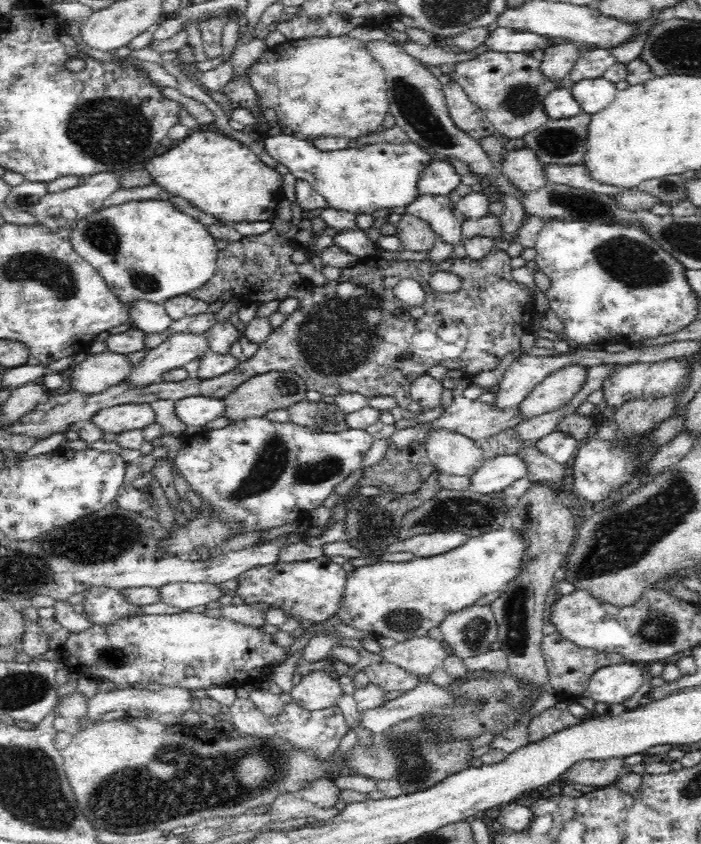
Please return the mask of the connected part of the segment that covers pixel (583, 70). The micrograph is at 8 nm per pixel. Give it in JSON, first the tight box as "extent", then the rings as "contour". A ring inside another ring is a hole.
{"extent":[569,45,616,84],"contour":[[[582,45],[580,58],[576,61],[569,78],[575,84],[585,79],[601,78],[615,62],[616,58],[611,49]]]}

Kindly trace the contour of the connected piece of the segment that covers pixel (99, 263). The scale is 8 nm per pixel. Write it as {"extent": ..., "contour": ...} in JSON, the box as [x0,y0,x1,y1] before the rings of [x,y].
{"extent":[69,200,219,304],"contour":[[[140,200],[114,206],[101,212],[88,214],[85,218],[70,223],[69,241],[86,262],[89,262],[108,283],[118,298],[126,304],[130,299],[144,298],[163,302],[167,298],[189,293],[202,286],[217,266],[219,253],[216,237],[207,226],[200,224],[194,216],[182,212],[172,202]]]}

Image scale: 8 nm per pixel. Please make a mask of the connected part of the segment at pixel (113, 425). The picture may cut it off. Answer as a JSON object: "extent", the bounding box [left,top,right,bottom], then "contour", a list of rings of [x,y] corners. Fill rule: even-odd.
{"extent":[91,404,156,435],"contour":[[[119,404],[100,410],[91,418],[104,430],[116,435],[130,430],[146,430],[156,424],[156,410],[151,404]]]}

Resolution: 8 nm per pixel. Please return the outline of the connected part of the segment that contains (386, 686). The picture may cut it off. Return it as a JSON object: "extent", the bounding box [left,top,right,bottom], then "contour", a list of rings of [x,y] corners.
{"extent":[363,660,421,695],"contour":[[[386,660],[368,664],[363,668],[363,671],[368,675],[371,684],[382,689],[384,695],[388,692],[396,692],[401,695],[409,694],[421,684],[418,676],[410,674],[407,670]]]}

